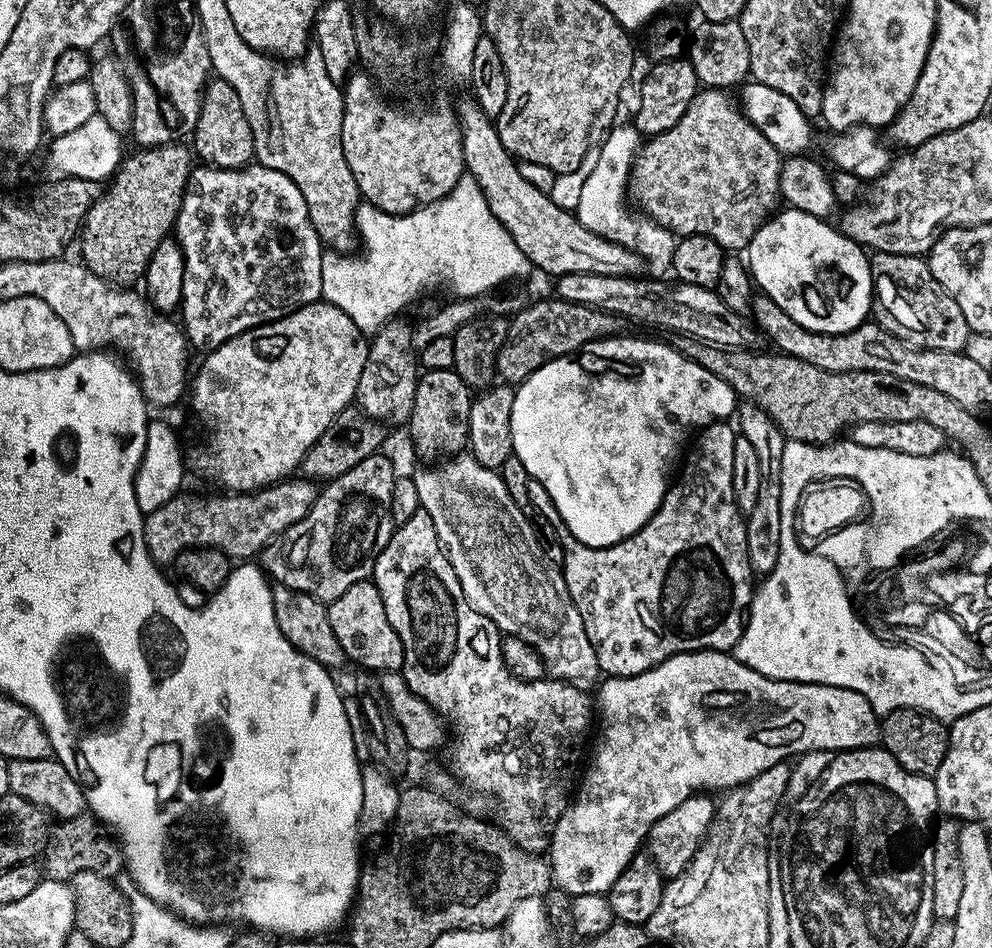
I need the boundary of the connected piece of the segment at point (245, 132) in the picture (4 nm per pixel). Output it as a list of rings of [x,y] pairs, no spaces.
[[[213,77],[205,85],[198,122],[192,135],[192,148],[203,163],[222,169],[247,167],[255,157],[253,130],[242,110],[242,102],[237,91],[220,77]]]

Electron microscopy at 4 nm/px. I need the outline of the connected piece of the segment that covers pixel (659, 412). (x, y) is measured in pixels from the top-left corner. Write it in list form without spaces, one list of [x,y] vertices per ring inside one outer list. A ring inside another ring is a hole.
[[[625,334],[611,336],[605,340],[595,340],[573,355],[554,358],[550,362],[546,362],[546,366],[534,370],[534,374],[530,374],[530,378],[526,378],[518,385],[514,398],[514,411],[510,413],[510,434],[514,455],[522,462],[522,466],[526,466],[531,479],[542,482],[542,486],[546,486],[546,494],[550,494],[550,498],[554,502],[562,522],[566,522],[570,534],[574,534],[574,538],[578,538],[578,542],[591,548],[609,548],[610,545],[622,542],[627,536],[633,536],[639,528],[646,526],[646,522],[656,513],[662,498],[668,493],[668,486],[674,479],[674,473],[677,471],[694,433],[707,428],[710,424],[727,421],[728,415],[731,412],[733,415],[738,408],[738,397],[735,390],[726,382],[722,382],[722,378],[714,378],[714,374],[710,374],[710,370],[702,370],[702,366],[698,366],[698,362],[678,354],[672,349],[671,343],[664,341],[663,344],[660,340],[643,340],[640,336],[632,335]]]

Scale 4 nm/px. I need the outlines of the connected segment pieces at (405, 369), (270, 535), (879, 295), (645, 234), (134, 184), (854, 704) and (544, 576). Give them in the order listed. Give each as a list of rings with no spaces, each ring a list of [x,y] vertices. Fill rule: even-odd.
[[[404,318],[389,320],[371,337],[369,356],[358,381],[355,407],[361,408],[371,420],[378,420],[385,426],[404,426],[412,417],[418,379],[418,360],[412,348],[412,332],[413,325],[407,324]]]
[[[284,478],[267,487],[239,494],[212,496],[209,500],[187,500],[178,494],[170,502],[144,517],[144,541],[148,553],[161,566],[175,565],[178,554],[188,548],[216,548],[236,562],[259,557],[265,546],[290,526],[302,522],[314,506],[318,488],[307,478]]]
[[[875,252],[869,257],[873,284],[875,323],[913,348],[961,352],[972,333],[958,302],[946,294],[921,256]]]
[[[617,123],[612,131],[600,141],[595,153],[596,161],[588,172],[579,181],[580,193],[575,216],[584,226],[594,234],[608,239],[612,243],[621,244],[636,252],[644,260],[645,265],[651,268],[671,269],[677,237],[669,228],[663,228],[649,216],[635,214],[628,209],[630,205],[628,194],[628,180],[632,176],[632,164],[642,147],[640,131],[631,123]]]
[[[184,142],[136,151],[140,152],[121,159],[109,188],[90,206],[78,233],[79,259],[113,286],[135,285],[135,280],[137,283],[144,275],[150,254],[158,250],[158,242],[169,239],[194,167],[193,153]]]
[[[683,652],[642,674],[608,676],[599,685],[599,688],[598,728],[600,724],[600,737],[596,740],[592,761],[589,762],[588,769],[586,769],[587,764],[583,769],[582,779],[571,797],[568,808],[564,811],[564,817],[556,826],[556,833],[552,835],[550,849],[550,863],[555,887],[560,888],[563,892],[569,892],[571,896],[598,894],[599,892],[606,894],[610,890],[610,886],[614,886],[614,882],[618,882],[618,874],[622,874],[622,870],[626,870],[626,866],[635,858],[636,853],[641,851],[642,845],[647,841],[654,825],[663,816],[670,814],[670,810],[674,810],[674,806],[686,802],[686,798],[697,794],[716,794],[719,788],[724,788],[723,790],[739,788],[747,780],[753,780],[758,774],[762,774],[762,770],[770,770],[770,766],[799,758],[806,752],[826,750],[833,754],[839,754],[849,748],[870,748],[880,744],[881,717],[877,716],[874,706],[870,706],[868,699],[862,694],[858,694],[858,690],[846,690],[841,684],[807,684],[793,680],[766,678],[762,674],[758,674],[758,670],[750,670],[750,666],[738,662],[735,655],[728,652]]]
[[[457,454],[445,459],[443,462],[424,466],[420,473],[415,473],[414,479],[418,486],[418,498],[420,499],[421,509],[426,514],[430,514],[430,518],[434,522],[434,530],[440,539],[440,547],[448,555],[450,566],[454,566],[454,574],[458,574],[458,582],[462,586],[462,594],[466,598],[466,602],[470,602],[470,606],[474,606],[474,610],[478,610],[478,614],[490,618],[490,622],[494,622],[494,626],[498,626],[504,636],[517,636],[522,638],[522,642],[534,646],[534,650],[538,650],[538,654],[542,658],[545,673],[551,679],[564,680],[568,684],[579,684],[581,686],[589,686],[588,684],[592,683],[595,685],[602,676],[598,666],[598,658],[594,654],[594,646],[590,646],[590,638],[586,638],[586,626],[582,626],[582,614],[578,614],[578,606],[574,606],[574,598],[570,598],[570,590],[564,581],[563,571],[557,565],[555,568],[544,557],[544,548],[540,545],[540,540],[536,537],[536,532],[532,529],[532,524],[528,521],[527,514],[524,513],[525,509],[521,505],[516,504],[514,498],[510,498],[510,490],[506,490],[506,482],[499,471],[482,466],[482,462],[475,460],[471,454]]]

